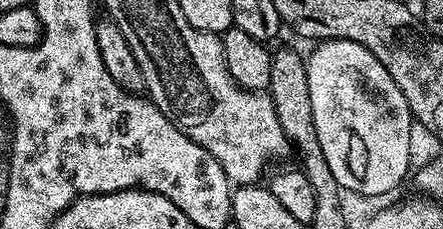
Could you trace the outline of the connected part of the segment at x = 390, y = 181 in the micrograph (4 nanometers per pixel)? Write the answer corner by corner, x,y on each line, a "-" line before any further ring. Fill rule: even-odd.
327,39
318,42
314,47
317,48
311,53
308,52
305,65
307,69
307,89
311,92
311,115
315,117
315,133
319,137
319,145
323,145
323,157
327,157
327,165
331,165
331,173
335,173
335,181
346,192
354,191
357,195
385,195
388,191
395,190
404,179
406,182
411,171
409,158
413,155
415,120
411,109
407,105
407,97
403,97
403,93
399,89
399,85
395,85
391,73
387,73
387,69
383,69
379,57
375,57
375,53
363,49
363,45
346,39

